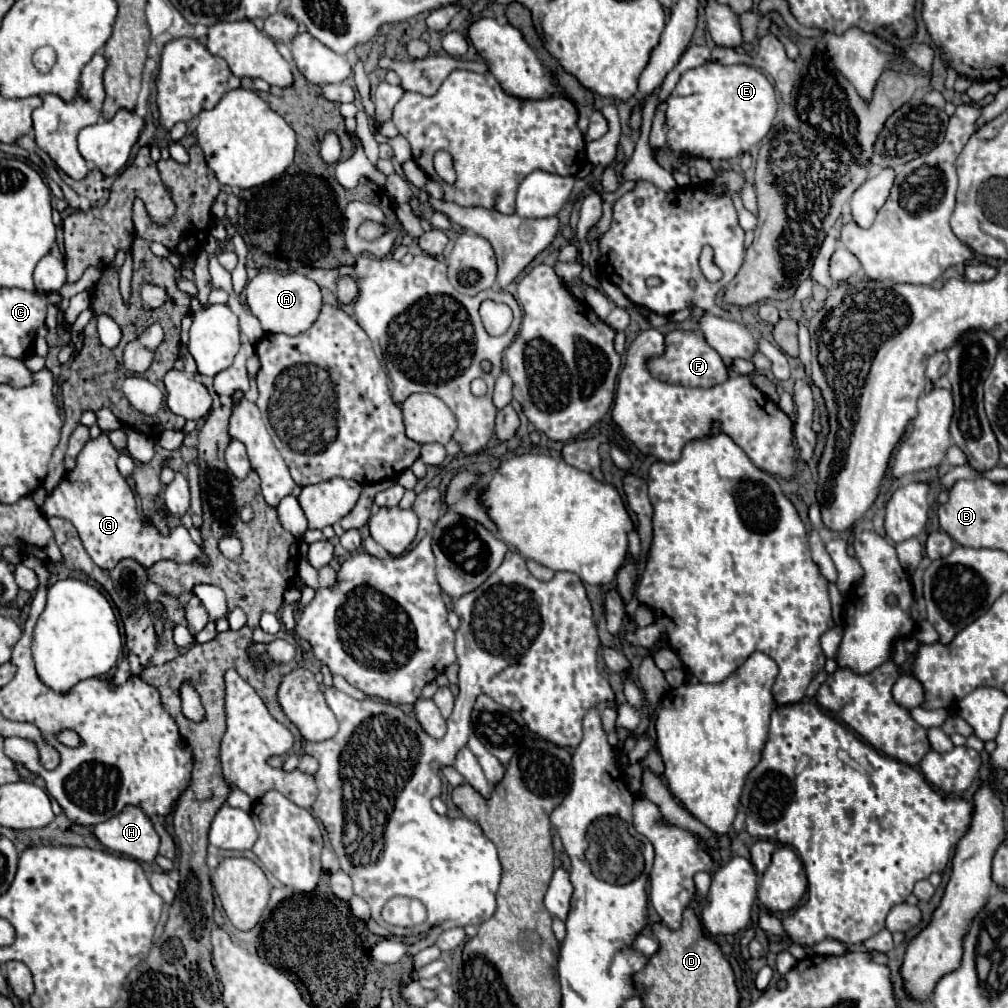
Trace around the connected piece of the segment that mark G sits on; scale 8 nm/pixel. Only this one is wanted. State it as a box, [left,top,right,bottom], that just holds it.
[40,433,210,571]

